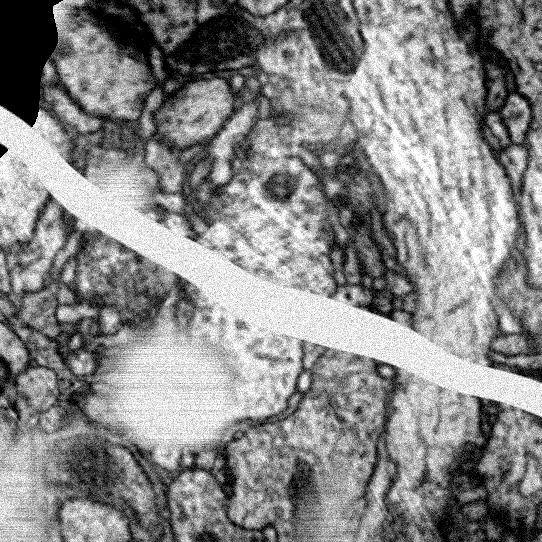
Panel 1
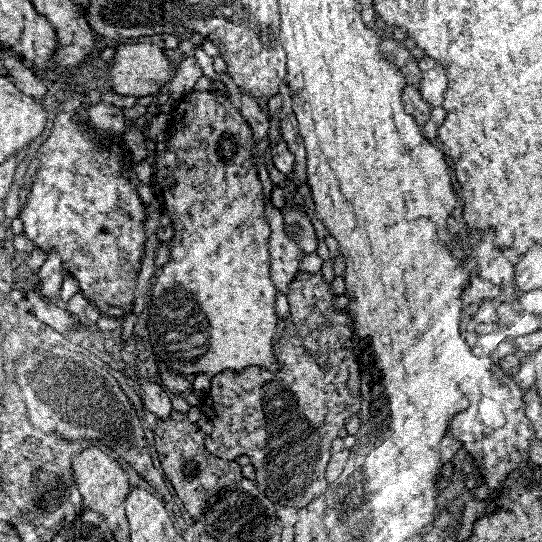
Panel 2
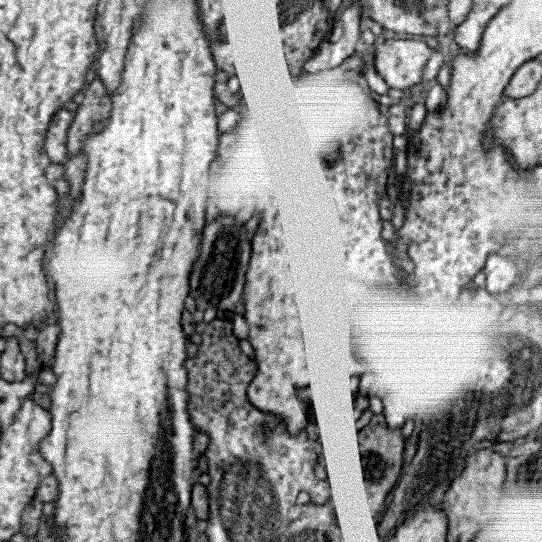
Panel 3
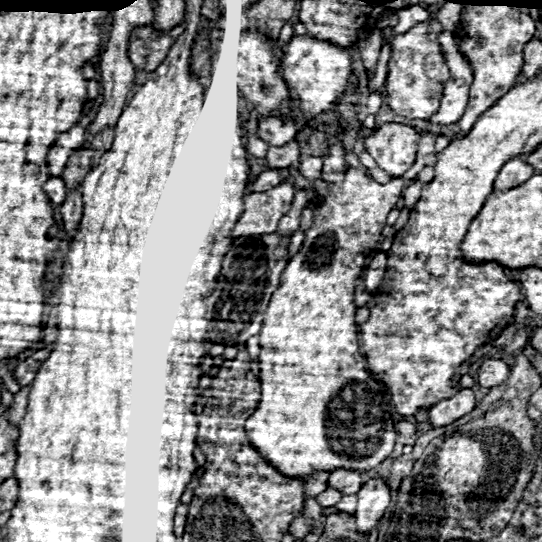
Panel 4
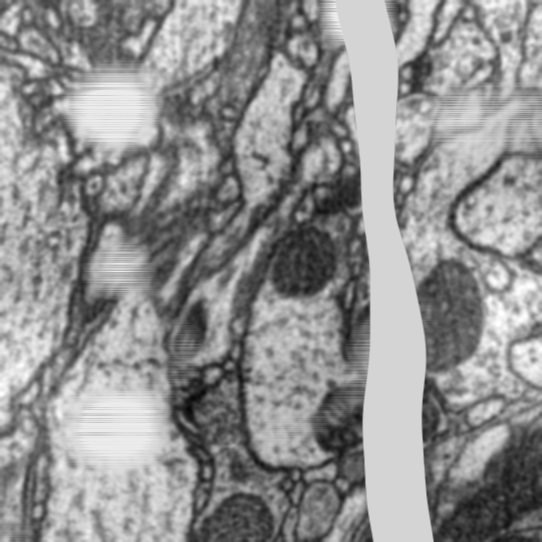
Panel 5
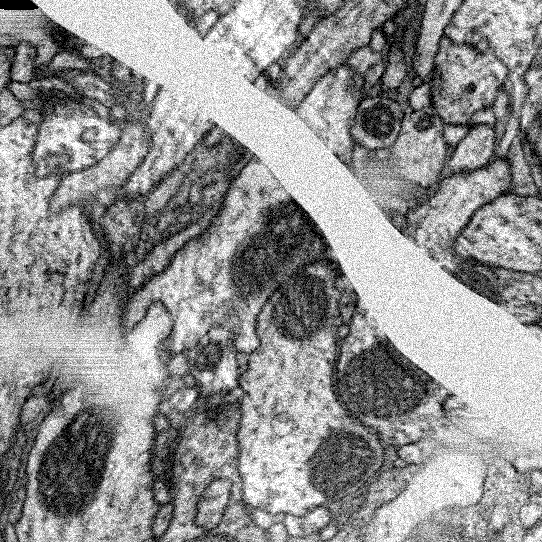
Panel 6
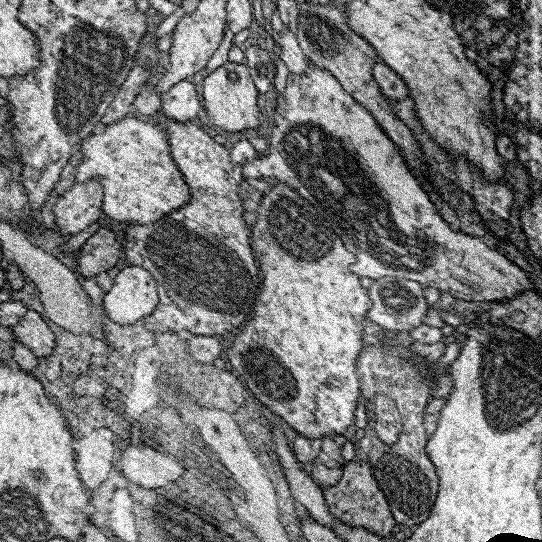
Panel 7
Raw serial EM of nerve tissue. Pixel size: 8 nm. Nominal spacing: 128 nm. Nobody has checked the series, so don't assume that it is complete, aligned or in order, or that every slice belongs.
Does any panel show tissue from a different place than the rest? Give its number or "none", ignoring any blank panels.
none

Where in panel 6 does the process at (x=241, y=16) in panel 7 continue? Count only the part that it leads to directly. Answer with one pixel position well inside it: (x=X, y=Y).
(x=443, y=3)

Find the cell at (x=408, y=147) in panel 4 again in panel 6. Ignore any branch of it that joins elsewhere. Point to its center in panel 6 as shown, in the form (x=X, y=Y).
(x=419, y=154)

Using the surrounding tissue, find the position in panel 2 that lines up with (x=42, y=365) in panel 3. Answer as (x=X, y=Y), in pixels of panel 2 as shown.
(x=477, y=302)

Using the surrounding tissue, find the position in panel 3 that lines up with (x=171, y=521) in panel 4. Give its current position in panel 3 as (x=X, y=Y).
(x=184, y=496)

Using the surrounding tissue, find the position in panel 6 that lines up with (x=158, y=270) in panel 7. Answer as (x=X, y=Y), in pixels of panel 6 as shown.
(x=428, y=393)

